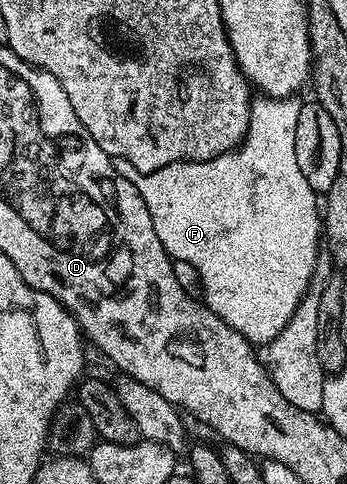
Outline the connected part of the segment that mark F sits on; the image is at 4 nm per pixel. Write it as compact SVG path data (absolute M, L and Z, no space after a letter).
M258 96L250 103L250 127L240 145L228 154L221 154L212 160L203 162L177 162L171 166L160 168L151 174L139 174L128 160L123 158L113 159L114 171L119 178L127 178L134 183L144 204L148 208L148 216L152 216L152 228L156 228L156 236L160 236L160 244L164 244L167 254L173 260L184 260L196 268L196 272L202 277L201 297L204 304L224 324L236 328L251 344L269 344L277 337L278 333L292 320L293 313L305 297L313 280L314 269L317 264L318 247L323 237L322 220L320 217L320 198L315 194L308 180L304 180L304 172L300 172L300 164L296 164L296 120L302 107L302 102L297 97L271 98Z

